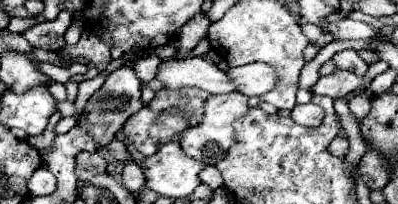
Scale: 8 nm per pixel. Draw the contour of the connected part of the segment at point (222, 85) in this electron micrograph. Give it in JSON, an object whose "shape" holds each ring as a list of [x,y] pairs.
{"shape":[[[206,57],[170,59],[158,67],[156,77],[168,89],[198,87],[198,89],[208,91],[210,95],[236,91],[236,83]]]}

